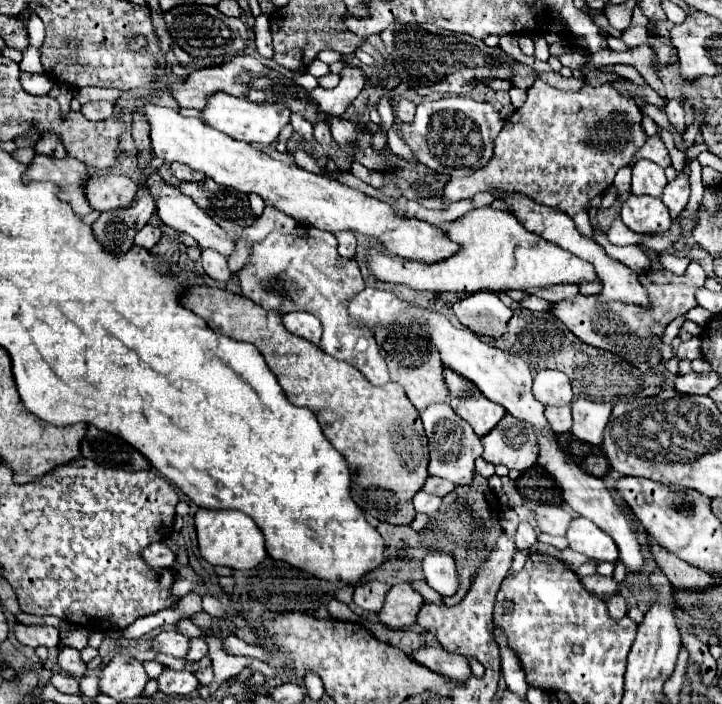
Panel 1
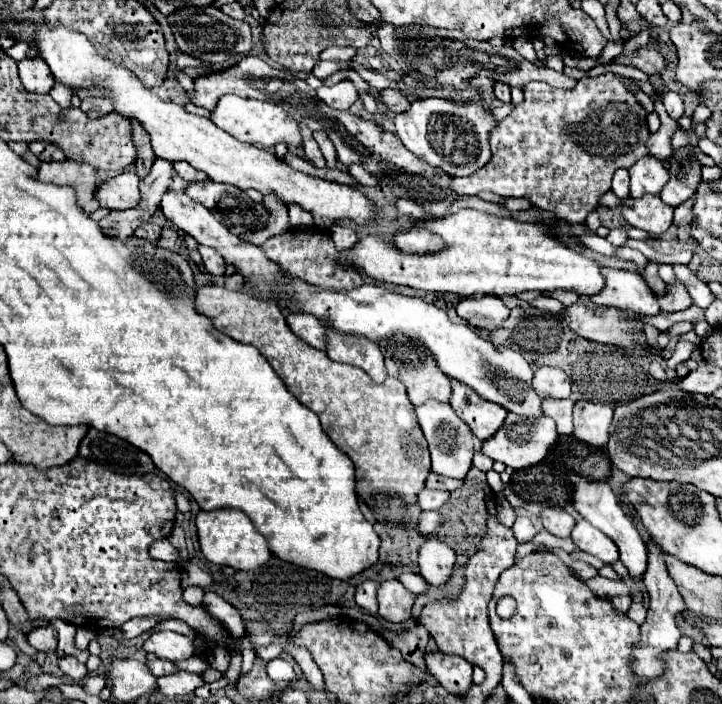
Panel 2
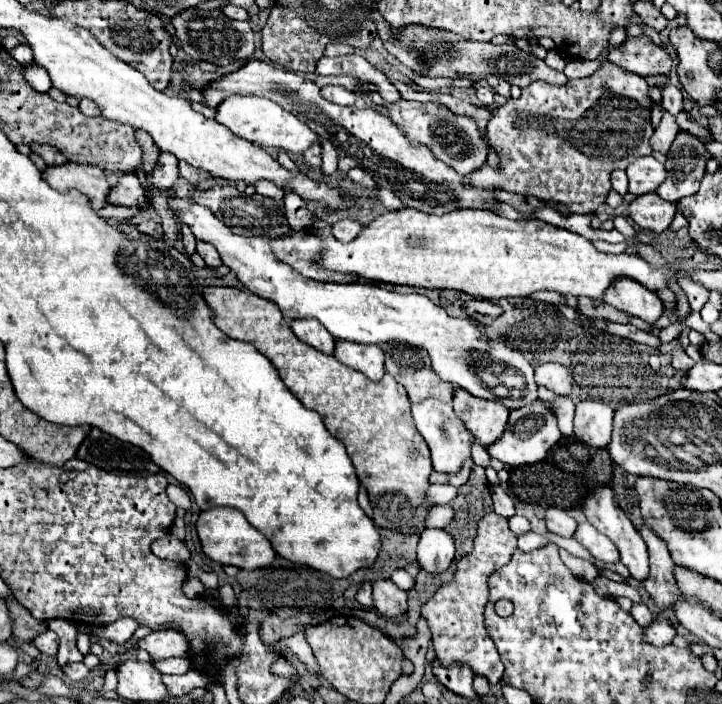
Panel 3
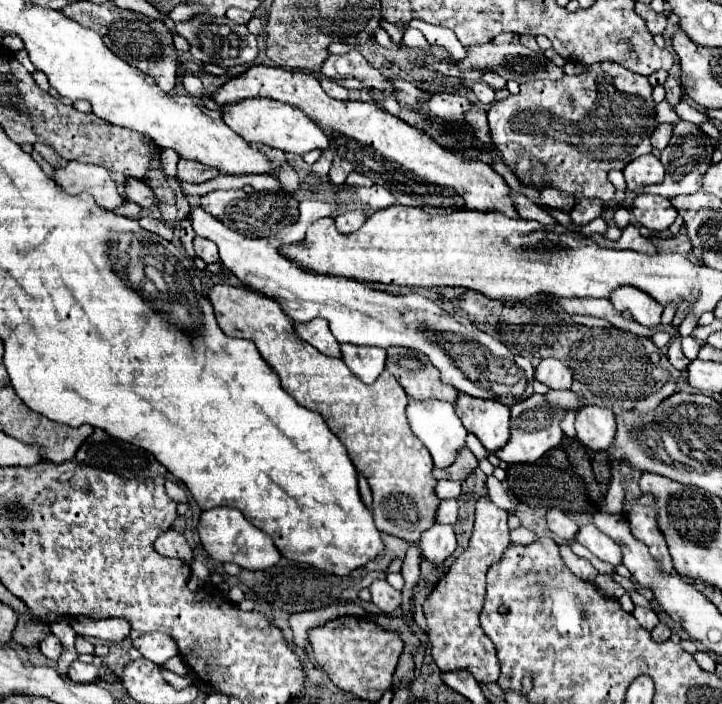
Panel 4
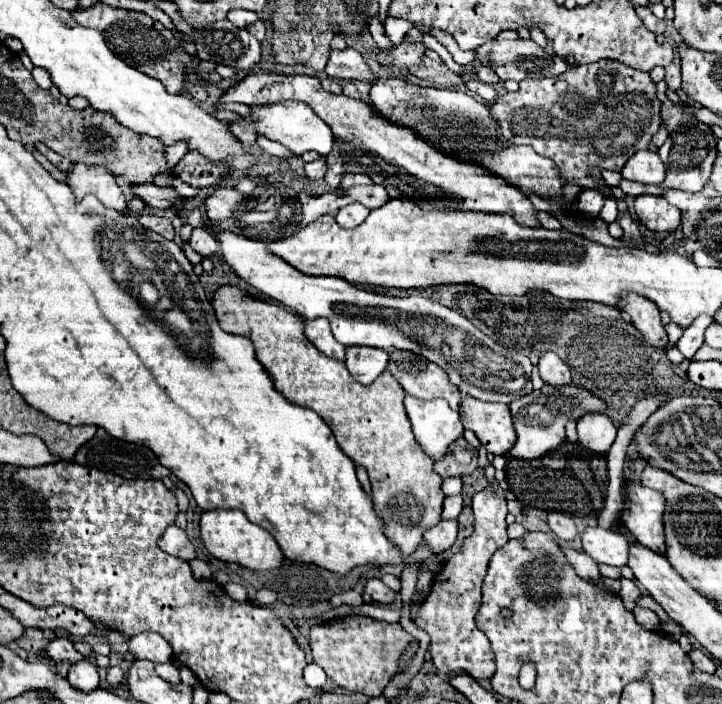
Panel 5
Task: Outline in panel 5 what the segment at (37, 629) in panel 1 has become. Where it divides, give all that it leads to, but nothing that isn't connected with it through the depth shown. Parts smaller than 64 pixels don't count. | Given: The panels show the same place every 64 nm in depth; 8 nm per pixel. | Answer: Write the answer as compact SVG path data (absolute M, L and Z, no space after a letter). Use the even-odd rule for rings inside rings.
M54 638L54 640L46 646L46 654L48 654L54 662L66 660L66 662L70 662L70 664L74 664L74 662L78 662L84 658L84 656L74 648L72 640L68 640L68 638Z

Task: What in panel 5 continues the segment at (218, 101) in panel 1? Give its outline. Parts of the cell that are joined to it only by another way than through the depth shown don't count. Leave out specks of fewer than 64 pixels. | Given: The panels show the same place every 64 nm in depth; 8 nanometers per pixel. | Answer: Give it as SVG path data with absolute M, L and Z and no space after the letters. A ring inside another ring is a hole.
M296 100L264 104L264 106L252 106L250 120L242 118L240 122L232 122L230 130L232 130L232 134L236 138L240 138L244 148L252 148L252 144L256 142L256 136L262 134L262 136L266 136L270 140L276 140L276 142L284 144L296 156L300 156L306 150L316 150L322 156L326 156L332 150L332 144L334 144L332 128L328 124L324 124L324 120L318 114L314 114L314 110L310 110L308 104L296 102Z

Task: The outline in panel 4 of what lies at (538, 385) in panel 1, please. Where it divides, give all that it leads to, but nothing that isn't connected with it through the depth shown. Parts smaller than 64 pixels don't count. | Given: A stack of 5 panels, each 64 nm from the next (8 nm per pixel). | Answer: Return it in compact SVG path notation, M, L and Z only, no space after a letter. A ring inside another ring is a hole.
M544 358L536 368L536 378L552 390L566 390L572 386L570 368L558 358Z

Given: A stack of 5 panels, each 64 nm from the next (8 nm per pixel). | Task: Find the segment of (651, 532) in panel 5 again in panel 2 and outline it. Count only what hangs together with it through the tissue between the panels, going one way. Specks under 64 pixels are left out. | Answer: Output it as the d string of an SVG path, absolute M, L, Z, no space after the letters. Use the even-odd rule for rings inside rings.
M650 540L648 542L648 570L646 570L646 574L642 578L644 586L646 586L646 590L650 594L650 608L648 608L646 622L642 624L640 642L636 644L636 648L638 648L634 652L636 660L632 662L632 668L638 674L638 678L646 678L646 680L652 680L652 678L656 678L656 676L660 676L664 672L664 666L660 664L660 654L664 650L674 650L676 648L678 638L680 638L680 630L678 630L678 626L674 622L674 616L686 608L680 592L676 590L676 584L672 582L672 578L668 574L664 556L666 556L664 550L654 540Z

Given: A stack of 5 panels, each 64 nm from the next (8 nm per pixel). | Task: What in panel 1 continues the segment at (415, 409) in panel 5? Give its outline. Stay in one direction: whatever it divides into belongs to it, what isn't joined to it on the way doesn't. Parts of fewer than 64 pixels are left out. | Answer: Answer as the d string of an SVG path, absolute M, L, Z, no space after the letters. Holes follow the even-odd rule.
M446 402L428 406L426 410L420 412L420 418L424 422L424 430L430 446L430 466L428 466L430 476L440 476L458 486L470 484L476 472L474 460L482 456L482 444L480 438L474 434L472 426L464 422L456 412L452 412L452 408Z

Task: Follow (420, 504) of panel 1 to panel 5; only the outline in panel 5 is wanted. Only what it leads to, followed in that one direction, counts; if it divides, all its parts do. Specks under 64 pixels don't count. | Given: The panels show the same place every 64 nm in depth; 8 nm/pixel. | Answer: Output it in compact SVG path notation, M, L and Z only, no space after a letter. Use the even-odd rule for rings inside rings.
M446 478L444 484L442 484L442 492L446 496L454 496L454 494L460 494L462 490L462 480L460 478Z

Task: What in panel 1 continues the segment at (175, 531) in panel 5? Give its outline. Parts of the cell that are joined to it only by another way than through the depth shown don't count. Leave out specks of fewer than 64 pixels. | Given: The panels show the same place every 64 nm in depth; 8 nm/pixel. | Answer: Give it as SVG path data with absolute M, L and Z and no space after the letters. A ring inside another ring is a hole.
M156 542L156 544L150 544L150 546L146 546L144 548L144 560L150 564L150 566L154 566L154 568L162 568L162 566L172 566L174 564L174 560L176 560L176 554L164 544L164 542Z

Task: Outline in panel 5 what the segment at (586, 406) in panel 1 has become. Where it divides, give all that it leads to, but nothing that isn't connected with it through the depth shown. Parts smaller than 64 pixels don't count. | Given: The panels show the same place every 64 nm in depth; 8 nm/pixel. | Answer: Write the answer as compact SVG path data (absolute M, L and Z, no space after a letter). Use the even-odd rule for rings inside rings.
M586 414L578 420L578 440L584 448L606 454L616 438L616 426L606 414Z

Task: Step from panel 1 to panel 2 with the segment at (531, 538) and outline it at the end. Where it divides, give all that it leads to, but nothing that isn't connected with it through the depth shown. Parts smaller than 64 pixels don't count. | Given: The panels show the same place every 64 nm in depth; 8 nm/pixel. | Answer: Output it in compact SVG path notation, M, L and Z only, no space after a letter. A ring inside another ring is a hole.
M518 516L518 518L516 518L512 530L514 530L514 536L516 536L518 542L528 542L528 540L536 534L534 524L532 524L528 518L524 518L524 516Z

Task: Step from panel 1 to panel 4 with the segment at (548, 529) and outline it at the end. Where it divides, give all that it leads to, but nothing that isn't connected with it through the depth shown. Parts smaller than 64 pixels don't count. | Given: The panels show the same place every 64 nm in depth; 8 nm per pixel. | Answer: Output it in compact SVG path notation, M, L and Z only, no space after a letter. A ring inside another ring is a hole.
M556 508L548 510L546 520L548 520L548 528L556 536L560 536L564 540L572 540L576 536L576 532L578 532L578 526L574 524L574 520L566 512L562 512L562 510L556 510Z

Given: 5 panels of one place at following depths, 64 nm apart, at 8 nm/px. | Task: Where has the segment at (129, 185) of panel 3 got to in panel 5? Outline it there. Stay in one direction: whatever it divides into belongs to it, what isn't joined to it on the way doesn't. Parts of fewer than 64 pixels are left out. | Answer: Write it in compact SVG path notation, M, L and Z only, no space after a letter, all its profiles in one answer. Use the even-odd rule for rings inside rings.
M140 184L134 186L134 196L142 198L150 208L172 208L178 200L186 202L186 198L178 196L174 188L162 188L156 184Z

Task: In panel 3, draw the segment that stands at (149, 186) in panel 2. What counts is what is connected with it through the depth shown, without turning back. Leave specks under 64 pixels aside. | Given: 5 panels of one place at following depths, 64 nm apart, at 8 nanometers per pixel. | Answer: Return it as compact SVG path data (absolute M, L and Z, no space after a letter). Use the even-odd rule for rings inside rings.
M160 154L156 170L152 174L152 184L156 188L170 188L178 178L178 158L174 154Z

